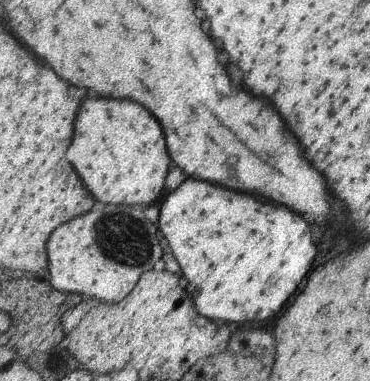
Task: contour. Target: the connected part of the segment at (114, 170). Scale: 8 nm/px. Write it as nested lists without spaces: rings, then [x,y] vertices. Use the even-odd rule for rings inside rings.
[[[91,98],[77,122],[77,138],[69,158],[100,204],[147,204],[161,200],[171,174],[171,152],[161,122],[133,100]]]

